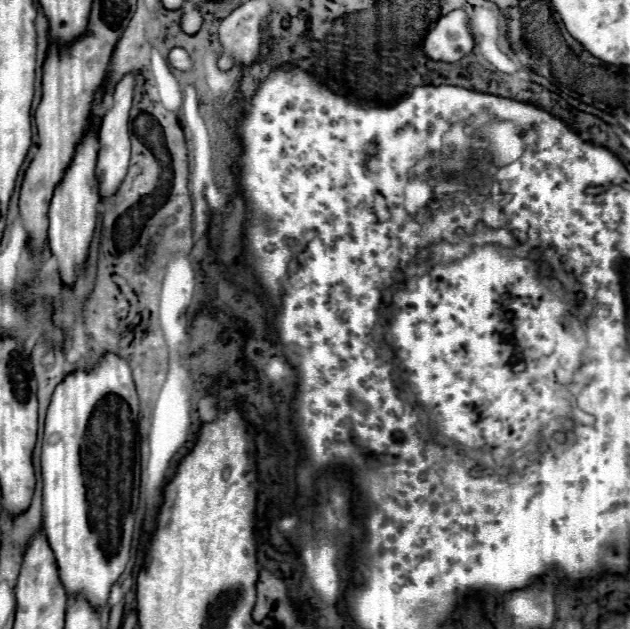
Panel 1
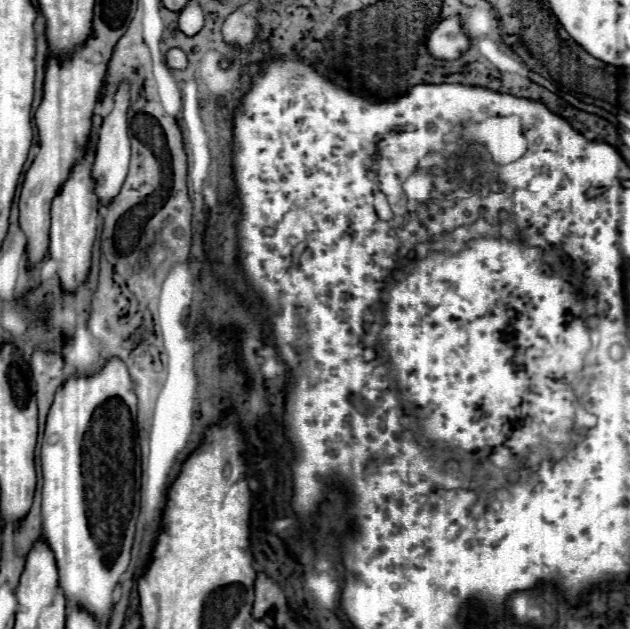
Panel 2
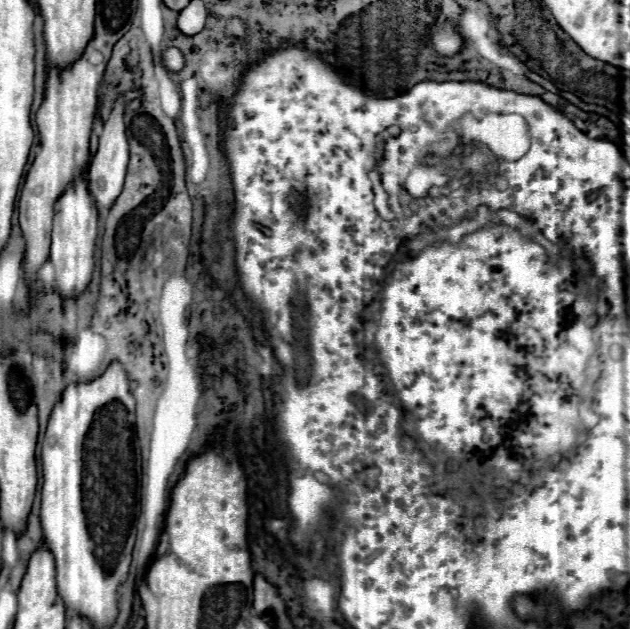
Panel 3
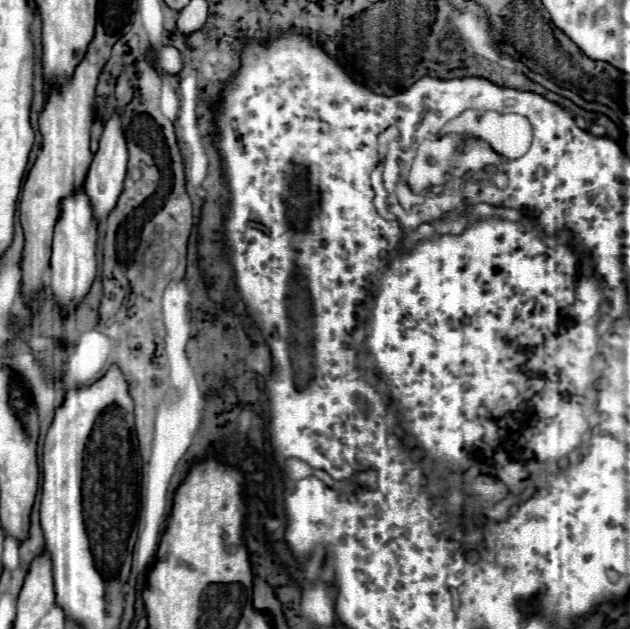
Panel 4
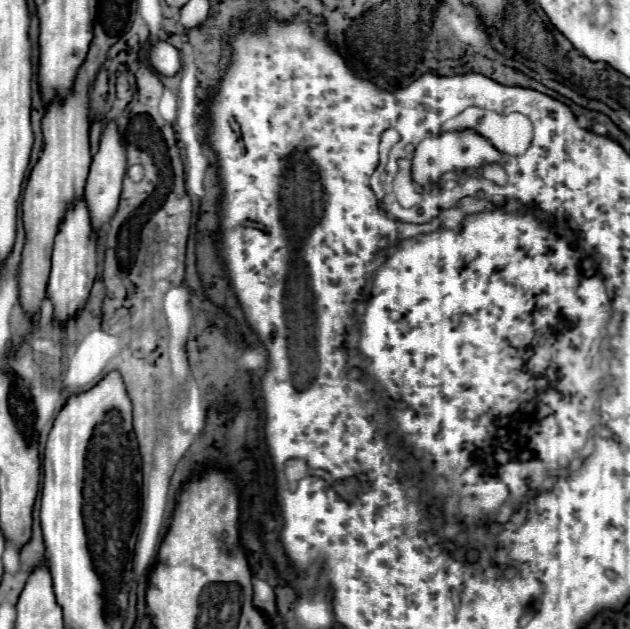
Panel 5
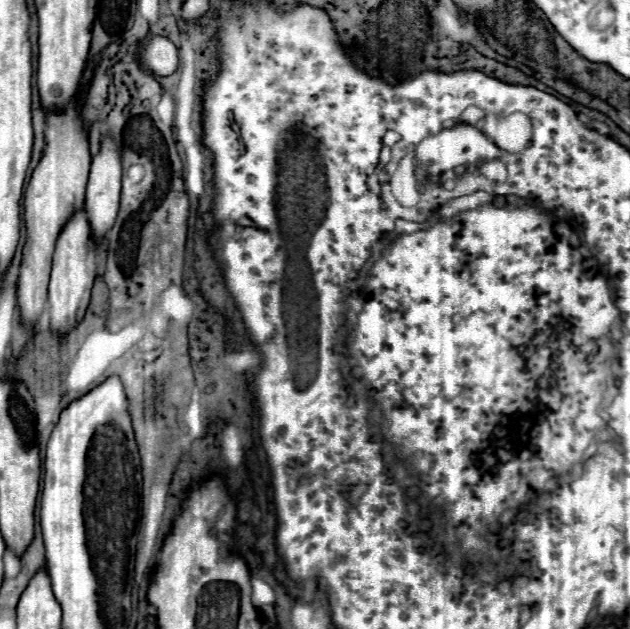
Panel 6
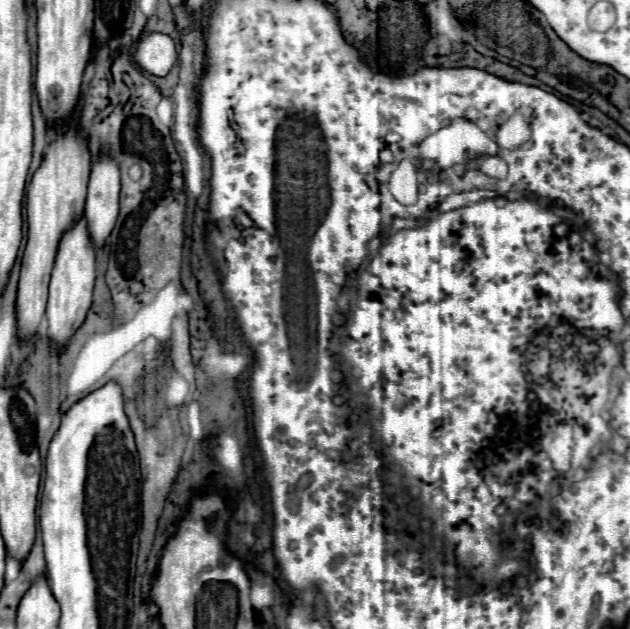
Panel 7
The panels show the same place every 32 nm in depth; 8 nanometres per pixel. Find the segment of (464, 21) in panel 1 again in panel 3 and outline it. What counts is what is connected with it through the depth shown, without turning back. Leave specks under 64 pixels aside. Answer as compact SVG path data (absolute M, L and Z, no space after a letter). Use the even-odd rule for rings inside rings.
M448 22L442 30L436 32L432 44L434 44L438 54L442 54L442 56L454 56L462 48L464 42L462 42L460 34L454 30L454 26Z

